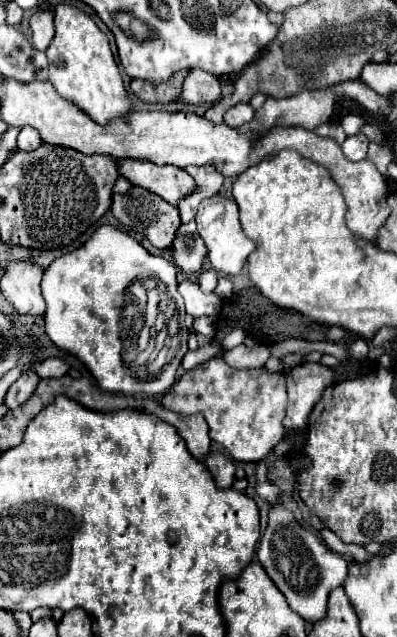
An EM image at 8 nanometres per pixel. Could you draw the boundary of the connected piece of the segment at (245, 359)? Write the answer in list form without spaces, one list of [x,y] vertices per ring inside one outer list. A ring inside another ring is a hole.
[[[239,345],[231,351],[227,351],[223,359],[235,369],[257,369],[257,367],[263,367],[267,363],[269,349],[265,349],[265,347],[249,349],[245,345]]]

